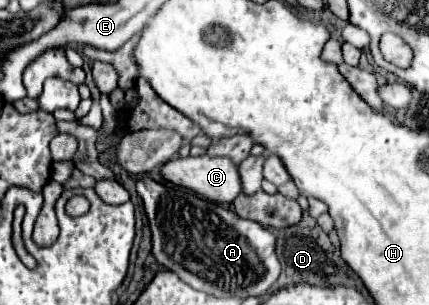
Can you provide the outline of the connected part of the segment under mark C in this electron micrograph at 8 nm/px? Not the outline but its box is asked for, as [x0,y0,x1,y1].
[160,157,242,203]

